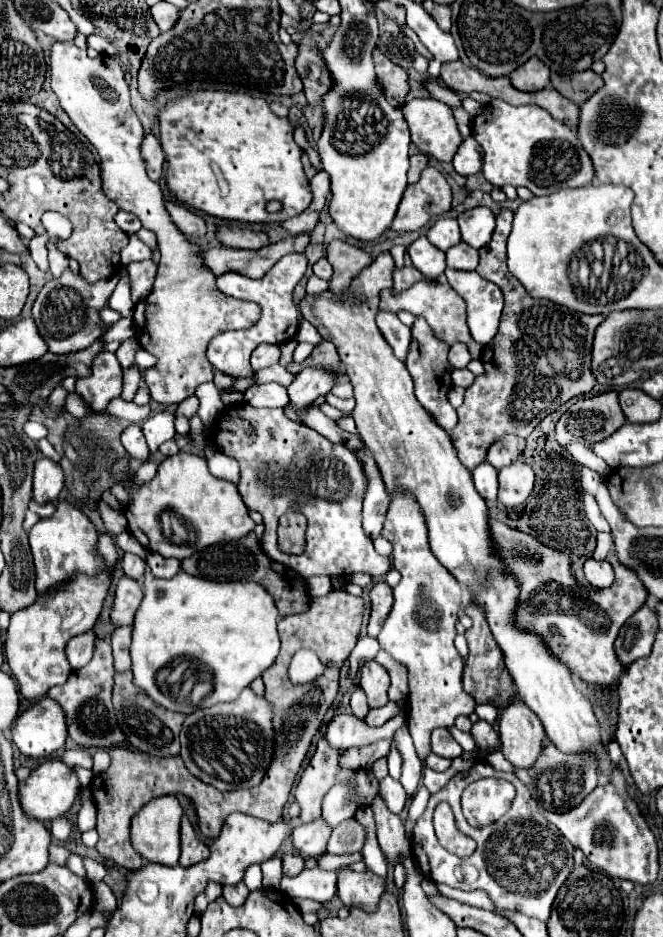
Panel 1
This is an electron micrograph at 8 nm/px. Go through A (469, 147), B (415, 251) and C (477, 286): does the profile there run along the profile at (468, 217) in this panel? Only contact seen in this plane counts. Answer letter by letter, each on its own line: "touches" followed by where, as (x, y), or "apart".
A: apart
B: apart
C: apart

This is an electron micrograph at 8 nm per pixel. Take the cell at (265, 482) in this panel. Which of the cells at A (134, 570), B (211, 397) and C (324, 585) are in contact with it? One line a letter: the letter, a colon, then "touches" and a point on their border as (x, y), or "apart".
A: apart
B: touches (220, 416)
C: touches (317, 574)

